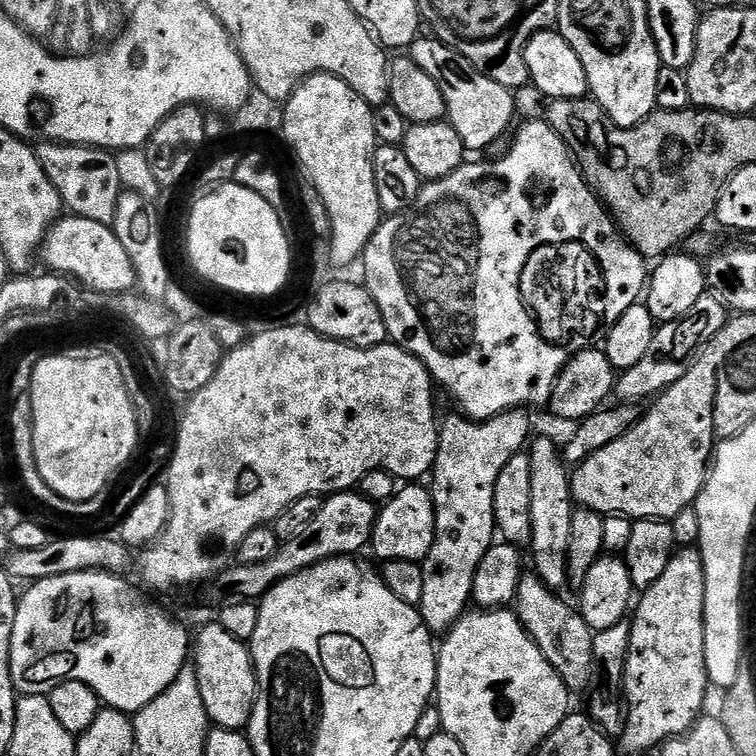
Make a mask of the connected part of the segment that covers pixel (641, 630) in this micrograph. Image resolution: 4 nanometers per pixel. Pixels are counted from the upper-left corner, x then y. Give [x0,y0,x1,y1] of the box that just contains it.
[622,546,710,752]

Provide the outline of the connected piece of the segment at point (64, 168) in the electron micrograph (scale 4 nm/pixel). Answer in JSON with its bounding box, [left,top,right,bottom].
[35,142,121,226]

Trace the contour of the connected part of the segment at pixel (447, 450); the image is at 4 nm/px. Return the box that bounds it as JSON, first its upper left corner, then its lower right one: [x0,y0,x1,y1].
[418,410,533,634]

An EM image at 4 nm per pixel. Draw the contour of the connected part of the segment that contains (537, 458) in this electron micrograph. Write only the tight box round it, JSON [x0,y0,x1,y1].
[527,435,574,590]

